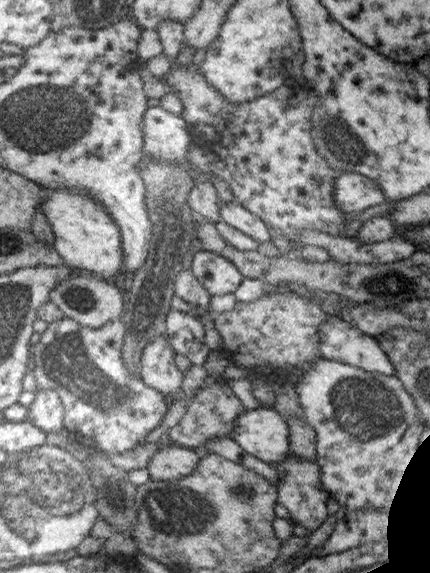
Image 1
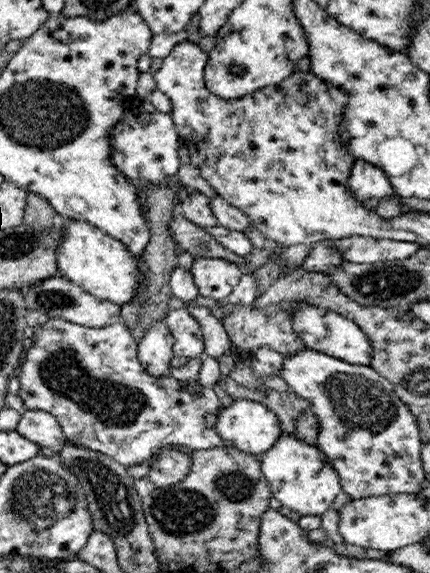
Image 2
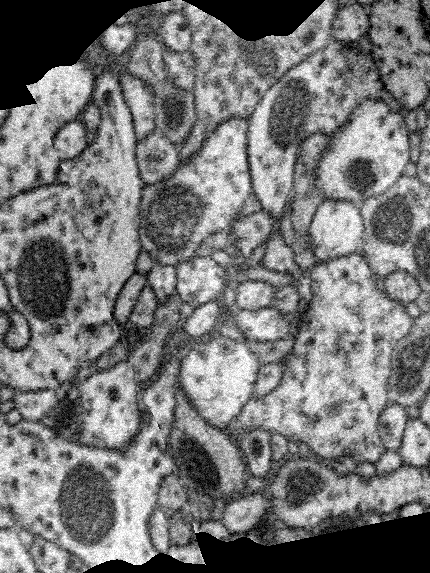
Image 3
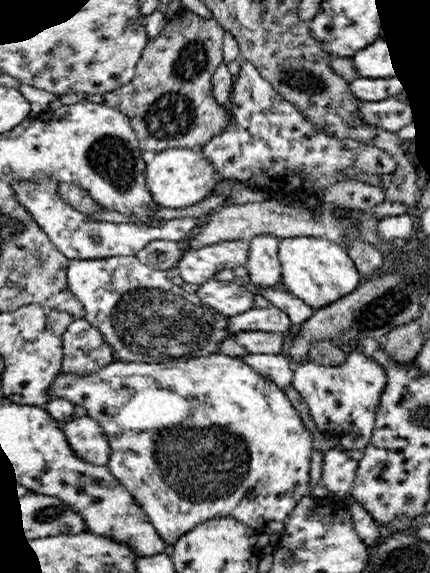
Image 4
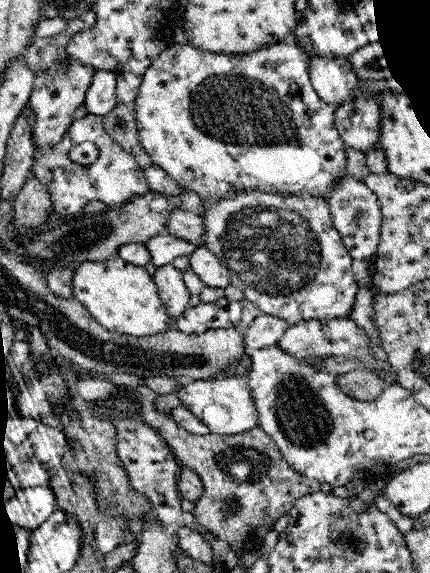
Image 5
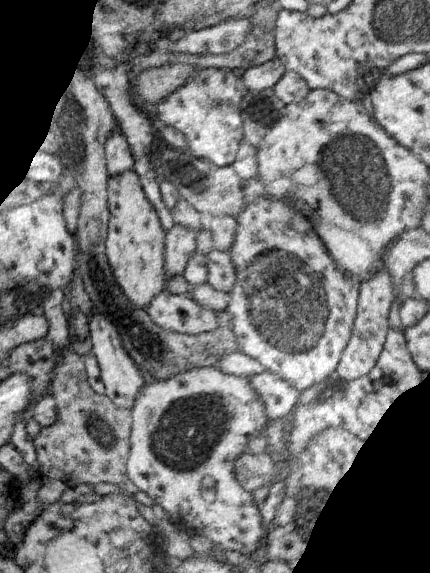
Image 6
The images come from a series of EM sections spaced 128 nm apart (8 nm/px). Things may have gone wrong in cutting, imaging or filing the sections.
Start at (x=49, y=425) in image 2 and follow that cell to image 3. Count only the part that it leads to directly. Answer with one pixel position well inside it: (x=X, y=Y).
(x=392, y=419)

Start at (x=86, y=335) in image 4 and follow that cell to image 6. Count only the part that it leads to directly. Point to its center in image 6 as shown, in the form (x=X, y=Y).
(x=365, y=347)

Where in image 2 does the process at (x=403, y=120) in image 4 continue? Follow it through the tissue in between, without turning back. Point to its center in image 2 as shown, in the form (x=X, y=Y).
(x=91, y=379)

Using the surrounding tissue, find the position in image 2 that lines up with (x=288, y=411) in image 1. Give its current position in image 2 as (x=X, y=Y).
(x=287, y=409)

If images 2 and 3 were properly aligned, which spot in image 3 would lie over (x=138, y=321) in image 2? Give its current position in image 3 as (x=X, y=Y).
(x=260, y=343)

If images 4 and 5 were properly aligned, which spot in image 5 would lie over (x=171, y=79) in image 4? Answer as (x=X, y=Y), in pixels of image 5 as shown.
(x=253, y=496)

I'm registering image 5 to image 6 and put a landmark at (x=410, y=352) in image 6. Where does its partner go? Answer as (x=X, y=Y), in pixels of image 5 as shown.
(x=404, y=182)

